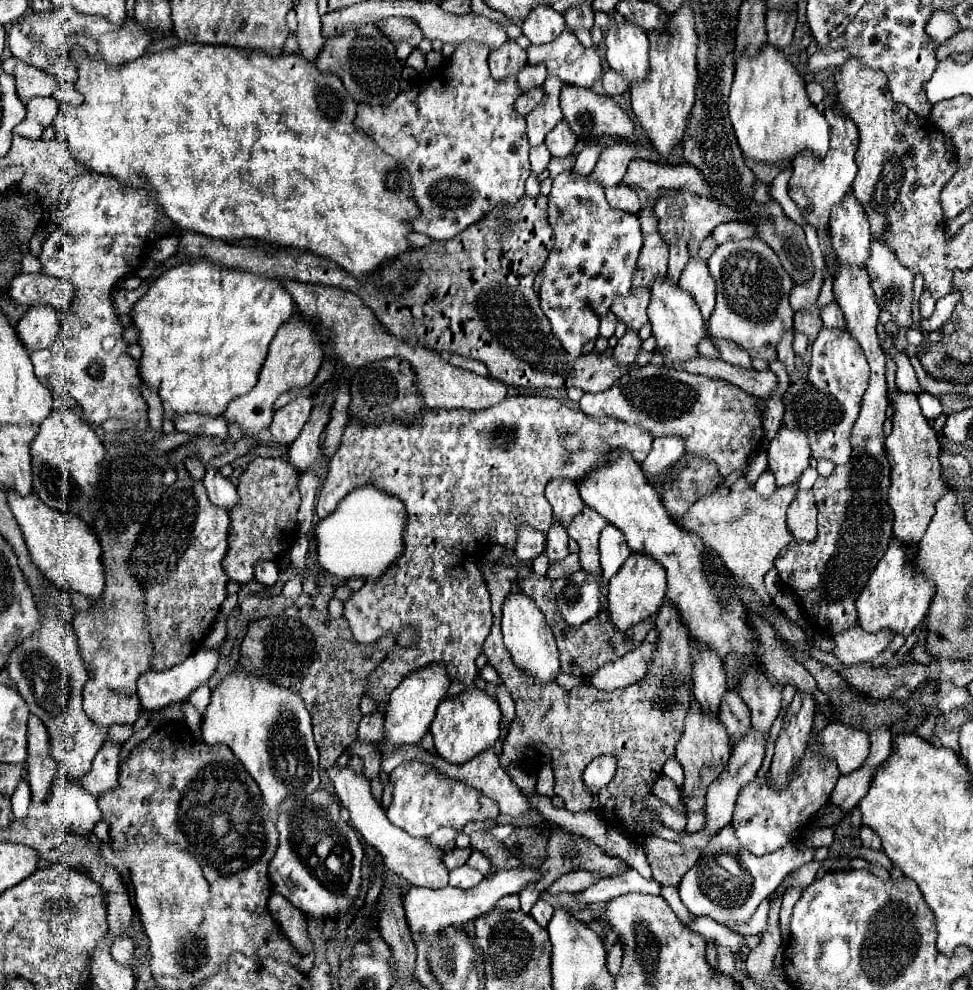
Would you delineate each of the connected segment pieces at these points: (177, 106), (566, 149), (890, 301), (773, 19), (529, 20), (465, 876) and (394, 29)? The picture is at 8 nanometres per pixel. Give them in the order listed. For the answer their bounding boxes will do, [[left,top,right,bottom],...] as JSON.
[[52,43,420,277],[546,119,576,157],[866,237,914,329],[766,7,796,49],[522,5,564,45],[450,865,484,889],[380,17,424,47]]

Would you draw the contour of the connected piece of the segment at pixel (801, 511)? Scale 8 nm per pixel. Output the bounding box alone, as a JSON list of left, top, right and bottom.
[788,489,816,541]

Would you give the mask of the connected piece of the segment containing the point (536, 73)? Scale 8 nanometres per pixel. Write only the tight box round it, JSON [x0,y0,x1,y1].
[518,63,548,91]

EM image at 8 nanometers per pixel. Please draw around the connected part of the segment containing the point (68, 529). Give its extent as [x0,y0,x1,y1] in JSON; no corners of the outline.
[6,489,104,599]

